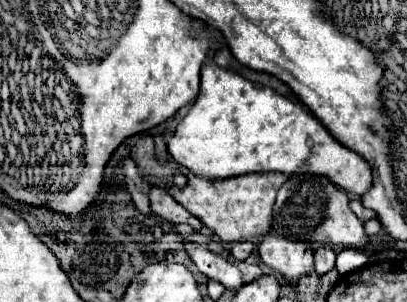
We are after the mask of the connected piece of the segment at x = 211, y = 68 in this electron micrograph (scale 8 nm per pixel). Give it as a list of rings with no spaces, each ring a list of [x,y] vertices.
[[[215,63],[203,65],[199,95],[177,125],[167,151],[175,163],[203,179],[227,179],[255,171],[319,173],[347,193],[363,195],[371,189],[369,163],[327,133],[309,111],[277,91],[259,87]]]

